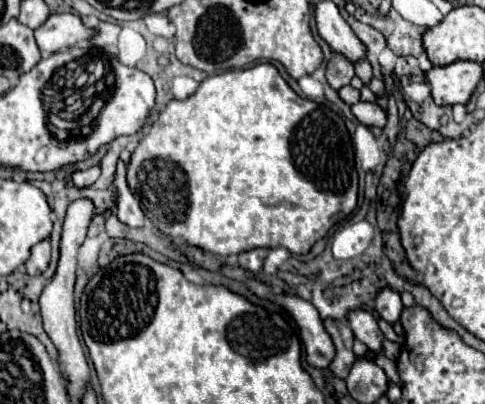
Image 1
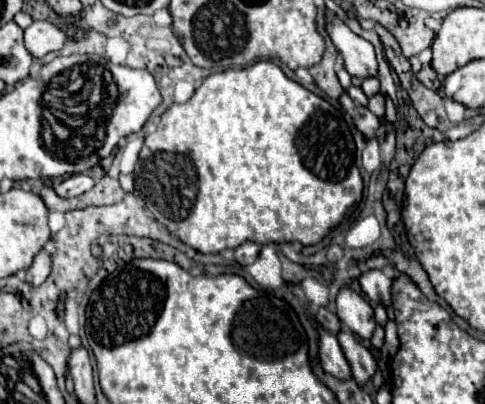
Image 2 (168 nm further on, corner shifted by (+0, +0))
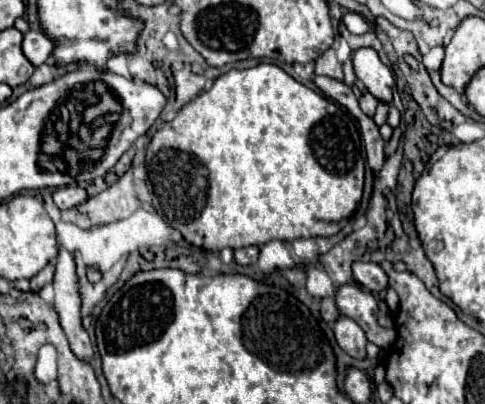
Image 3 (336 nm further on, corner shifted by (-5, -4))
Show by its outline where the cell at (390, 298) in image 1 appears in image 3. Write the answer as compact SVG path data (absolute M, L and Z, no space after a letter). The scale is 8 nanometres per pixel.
M355 261L353 263L353 277L359 285L369 289L371 293L379 293L379 291L387 289L387 275L377 263Z

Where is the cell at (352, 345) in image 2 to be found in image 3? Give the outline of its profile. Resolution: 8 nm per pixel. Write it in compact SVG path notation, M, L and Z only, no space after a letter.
M339 317L339 319L335 321L333 331L335 331L335 339L337 339L339 347L341 347L345 353L349 353L349 355L355 357L355 359L365 359L365 355L367 355L367 353L365 353L365 343L367 343L367 339L365 339L363 329L361 329L353 319L349 319L349 317Z

